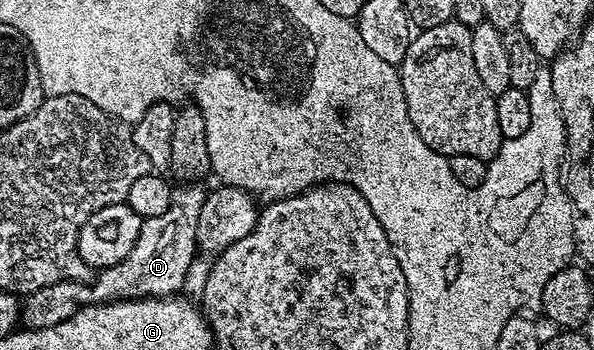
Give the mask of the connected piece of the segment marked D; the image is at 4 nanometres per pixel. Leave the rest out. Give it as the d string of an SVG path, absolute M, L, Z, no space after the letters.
M198 183L177 186L176 199L171 200L164 215L147 217L140 227L136 245L120 263L101 270L89 283L61 281L35 293L25 294L20 305L20 321L27 330L44 331L68 319L83 305L104 305L107 301L136 301L144 297L173 297L186 281L196 254L196 219L204 207L207 190Z

